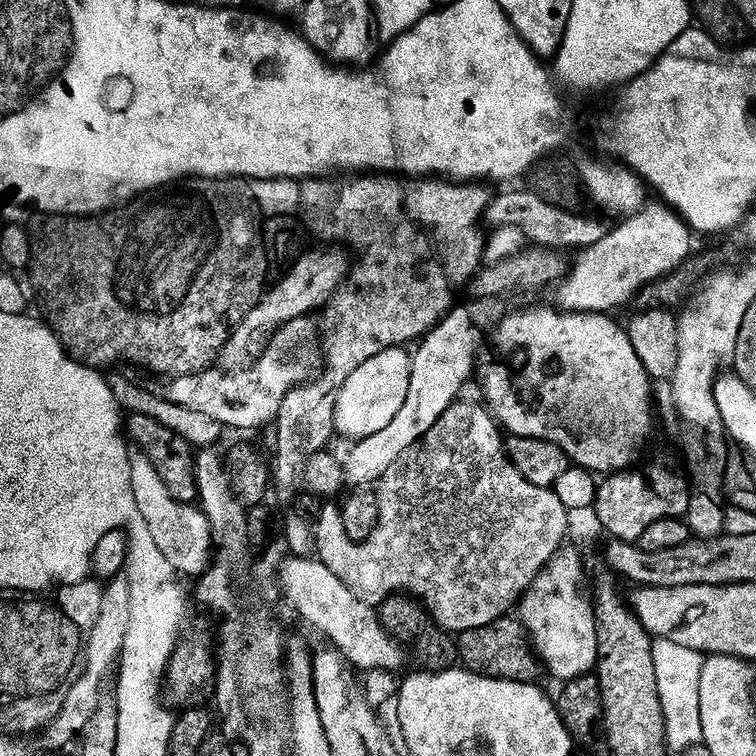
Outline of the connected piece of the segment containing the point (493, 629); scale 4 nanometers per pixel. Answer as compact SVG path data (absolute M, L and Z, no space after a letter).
M505 614L494 622L486 622L486 626L474 626L474 630L466 630L455 637L459 652L459 663L470 672L477 672L490 678L509 680L531 684L539 681L542 665L528 639L523 624L519 619Z

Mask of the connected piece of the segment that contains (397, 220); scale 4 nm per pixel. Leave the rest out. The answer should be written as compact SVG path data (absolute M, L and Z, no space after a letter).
M325 174L323 176L313 176L311 178L305 179L303 183L300 184L300 206L299 211L301 213L304 212L304 216L302 215L303 223L306 225L307 231L309 233L312 232L316 236L321 236L324 240L330 240L330 241L324 241L324 242L335 242L337 245L345 246L344 244L349 244L350 247L353 248L354 251L356 251L356 260L354 256L354 263L351 265L350 271L348 272L346 279L341 283L340 287L336 289L335 292L332 293L332 295L329 297L326 303L326 307L323 309L324 312L324 326L322 322L322 335L319 337L318 345L319 345L319 351L322 353L322 363L319 365L318 371L313 375L311 378L305 380L304 383L300 383L298 385L293 386L292 389L289 390L287 394L282 398L281 405L278 406L277 414L274 419L274 427L276 426L276 464L275 460L274 463L271 465L270 468L270 484L273 489L276 490L279 499L281 501L286 502L286 500L290 499L292 495L296 492L296 484L297 488L298 485L301 483L300 475L302 474L302 470L306 466L306 458L310 458L310 454L314 454L315 452L321 451L325 447L324 444L327 442L328 439L331 438L331 436L334 436L334 429L332 426L332 419L334 418L334 402L336 401L336 395L338 394L338 390L342 386L342 382L346 382L346 378L350 378L350 374L353 372L354 369L356 369L358 366L362 366L362 362L366 362L366 358L370 358L374 354L378 354L382 351L383 348L391 348L393 346L404 346L407 345L407 340L415 341L417 338L420 338L424 336L426 332L428 332L429 329L435 327L437 323L443 317L445 316L445 313L448 312L449 309L453 307L454 301L456 299L456 291L459 290L460 287L467 285L469 281L471 281L472 277L476 275L478 269L481 267L482 261L483 261L483 250L484 250L484 243L486 239L486 232L480 229L481 220L483 217L483 214L485 210L488 208L488 201L490 199L490 192L487 192L485 185L480 182L457 182L454 180L450 180L447 178L405 178L403 175L400 174L344 174L339 177L341 180L332 180L336 179L333 178L331 175Z

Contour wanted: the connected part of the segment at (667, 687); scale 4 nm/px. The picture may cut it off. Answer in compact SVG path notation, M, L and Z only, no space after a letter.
M654 638L651 642L651 657L654 661L659 704L662 706L667 749L679 752L701 743L701 719L698 718L698 681L704 665L703 653L690 647L684 647L672 640Z

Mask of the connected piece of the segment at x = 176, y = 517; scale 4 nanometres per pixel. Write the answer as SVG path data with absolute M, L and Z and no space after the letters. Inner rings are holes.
M133 444L127 449L131 490L134 492L138 511L148 525L148 531L178 574L193 575L192 577L200 575L209 567L210 550L212 544L214 545L214 533L209 526L209 520L197 505L182 503L173 498L158 472L154 470L153 463L143 451Z

